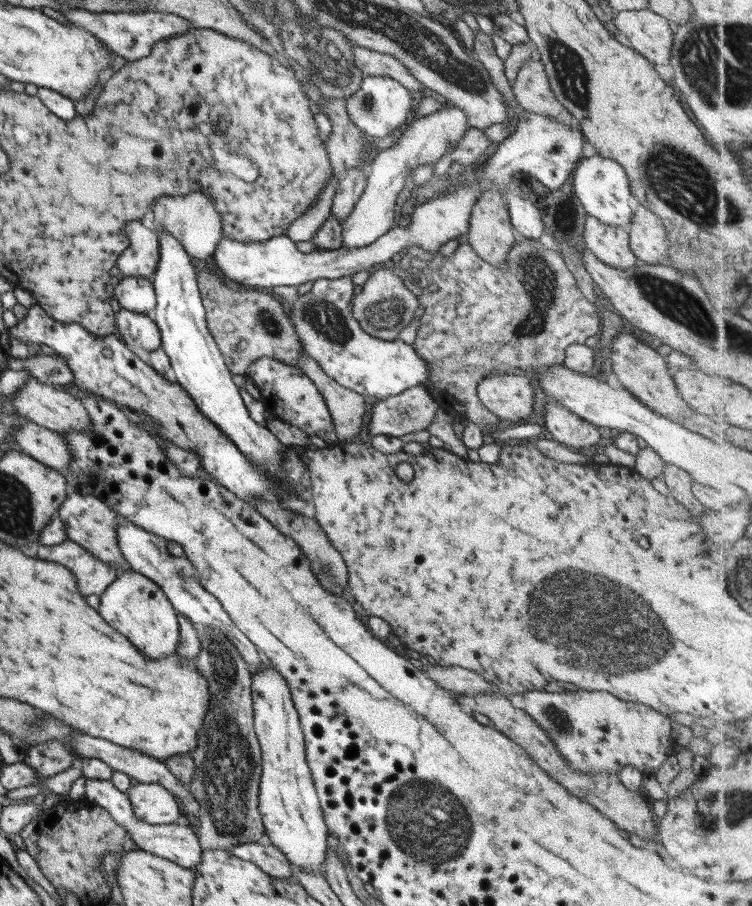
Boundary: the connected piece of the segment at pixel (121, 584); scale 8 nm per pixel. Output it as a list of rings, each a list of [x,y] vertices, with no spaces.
[[[126,570],[99,597],[98,612],[104,622],[108,622],[114,630],[126,636],[140,654],[152,660],[160,660],[176,652],[179,643],[178,614],[158,584],[138,572]]]

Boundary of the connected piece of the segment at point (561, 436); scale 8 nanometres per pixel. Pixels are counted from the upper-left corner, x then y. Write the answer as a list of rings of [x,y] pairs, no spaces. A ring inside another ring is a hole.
[[[549,401],[545,408],[545,429],[554,437],[554,441],[562,446],[578,450],[596,445],[602,438],[596,426],[562,405]]]

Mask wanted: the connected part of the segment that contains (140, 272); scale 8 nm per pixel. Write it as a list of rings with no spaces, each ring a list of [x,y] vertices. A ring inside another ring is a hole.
[[[131,220],[125,226],[130,246],[118,257],[116,268],[125,276],[152,280],[160,260],[159,238],[155,231]]]

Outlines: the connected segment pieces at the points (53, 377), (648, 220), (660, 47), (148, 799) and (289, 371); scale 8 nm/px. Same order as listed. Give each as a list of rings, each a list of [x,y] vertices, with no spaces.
[[[57,352],[54,356],[41,353],[36,356],[29,356],[25,360],[10,356],[7,364],[10,370],[30,372],[31,376],[42,384],[62,386],[62,384],[70,384],[74,381],[74,373],[70,371],[66,359]]]
[[[640,205],[627,229],[637,259],[646,264],[667,264],[667,230],[658,215]]]
[[[644,10],[619,12],[615,26],[629,40],[630,46],[653,64],[669,64],[675,26],[663,16]]]
[[[136,783],[126,793],[134,815],[142,823],[152,825],[168,825],[181,823],[184,813],[180,802],[160,784]]]
[[[262,357],[250,364],[247,375],[261,391],[262,404],[267,412],[273,412],[276,419],[288,422],[304,430],[308,435],[320,435],[331,430],[333,423],[327,404],[317,386],[305,376],[300,368],[282,363],[276,358]]]

